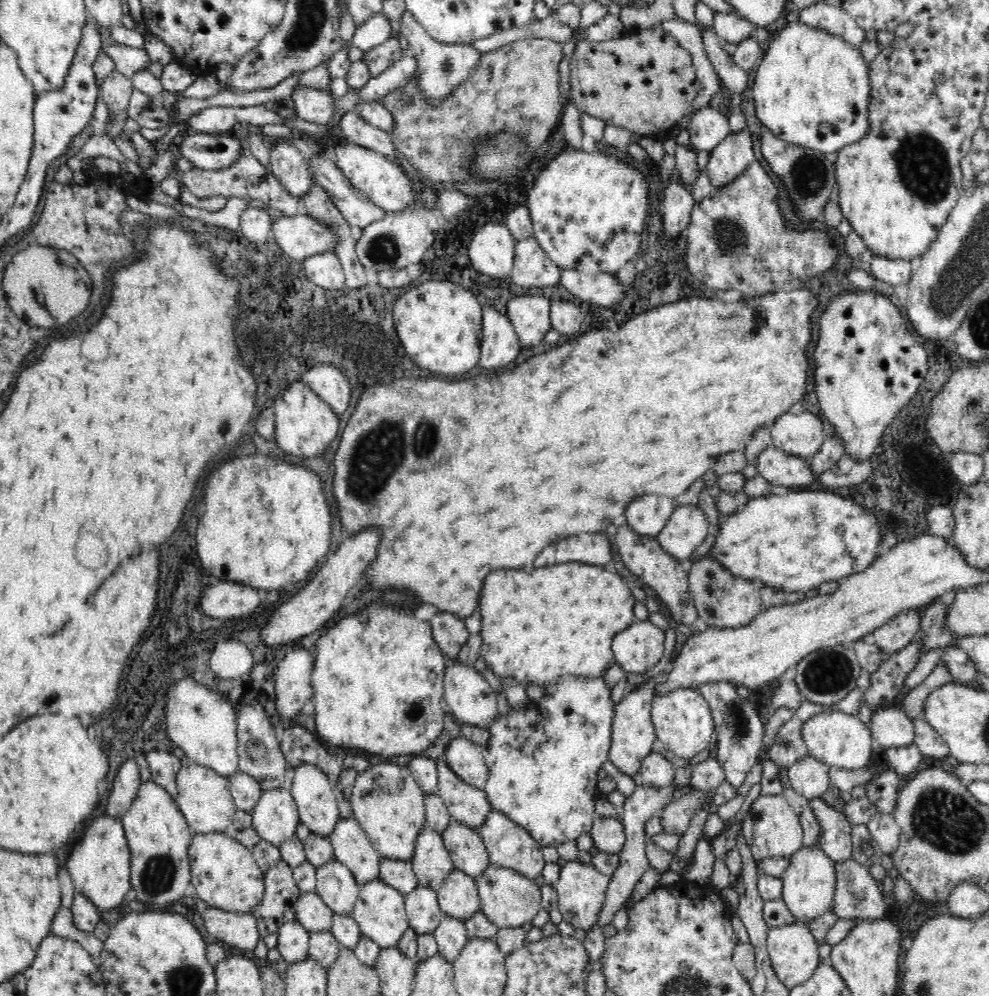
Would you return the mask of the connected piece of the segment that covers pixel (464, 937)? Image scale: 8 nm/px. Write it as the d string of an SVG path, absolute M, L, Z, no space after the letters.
M445 915L440 921L440 924L434 929L433 935L436 939L438 954L452 964L470 939L464 921L448 915Z

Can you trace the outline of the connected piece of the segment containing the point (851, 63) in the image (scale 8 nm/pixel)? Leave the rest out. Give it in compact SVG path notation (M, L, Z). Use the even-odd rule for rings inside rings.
M800 21L787 24L777 32L758 64L752 94L755 113L762 123L778 138L824 154L858 142L869 130L870 106L869 62L862 57L859 47L824 29L808 26Z

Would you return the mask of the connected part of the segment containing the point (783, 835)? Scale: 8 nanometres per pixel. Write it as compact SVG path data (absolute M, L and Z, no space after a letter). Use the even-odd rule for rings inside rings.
M783 794L757 797L744 816L742 832L757 862L766 858L790 858L803 847L800 820Z

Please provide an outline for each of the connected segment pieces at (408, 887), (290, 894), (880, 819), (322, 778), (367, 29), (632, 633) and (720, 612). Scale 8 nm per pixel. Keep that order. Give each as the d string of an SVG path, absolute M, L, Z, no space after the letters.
M382 859L380 863L380 879L386 885L392 886L403 896L410 894L414 888L419 886L418 878L412 869L409 860Z
M282 858L274 868L265 873L264 885L265 891L262 900L253 908L252 912L257 918L258 932L260 932L262 938L268 934L277 933L286 921L294 920L296 903L302 894L293 880L293 869Z
M877 812L868 822L867 828L884 855L892 856L896 853L901 829L894 816L886 814L886 812Z
M310 763L299 764L293 770L290 792L301 824L311 833L329 838L341 818L341 812L328 775Z
M377 13L368 17L360 27L356 29L349 46L359 48L363 52L372 50L374 46L386 42L394 34L390 29L387 17L382 13Z
M635 620L632 624L611 642L614 662L626 672L642 673L660 662L665 632L649 620Z
M712 555L697 558L687 566L689 591L699 617L712 628L742 627L763 610L760 584L732 575L730 569L716 561Z

